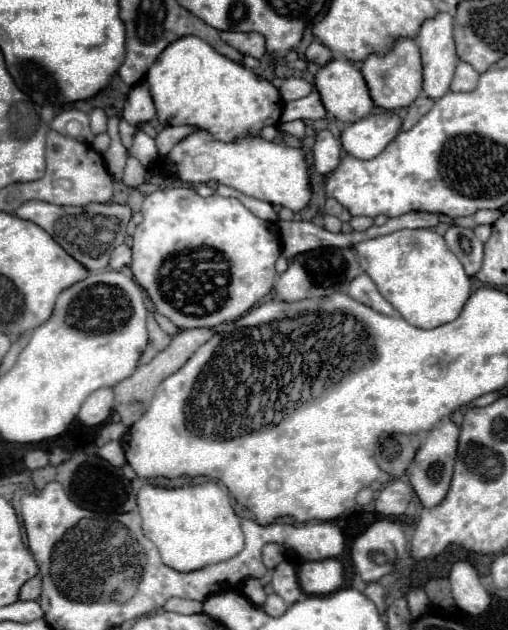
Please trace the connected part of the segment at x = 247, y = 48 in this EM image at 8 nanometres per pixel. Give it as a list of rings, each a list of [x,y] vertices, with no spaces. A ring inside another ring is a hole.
[[[220,31],[220,37],[232,45],[234,49],[238,49],[240,53],[252,55],[256,59],[260,59],[266,53],[266,45],[264,45],[264,37],[260,33],[236,33],[236,31]]]

